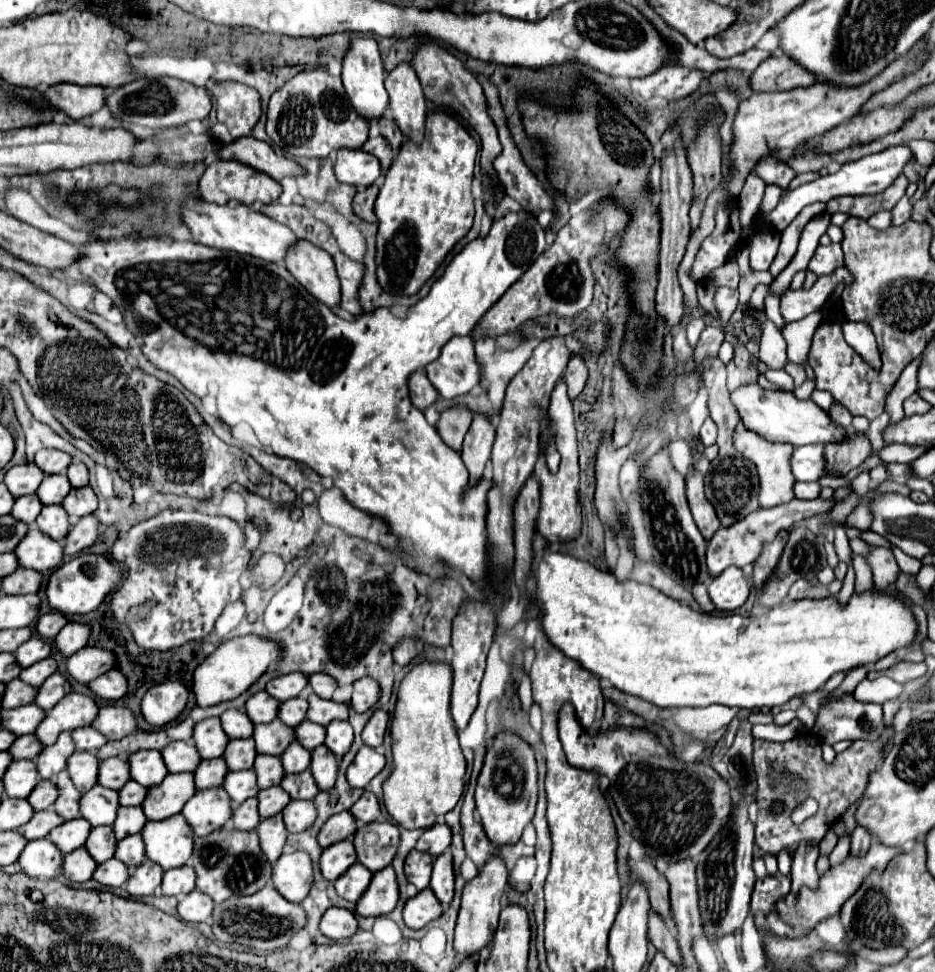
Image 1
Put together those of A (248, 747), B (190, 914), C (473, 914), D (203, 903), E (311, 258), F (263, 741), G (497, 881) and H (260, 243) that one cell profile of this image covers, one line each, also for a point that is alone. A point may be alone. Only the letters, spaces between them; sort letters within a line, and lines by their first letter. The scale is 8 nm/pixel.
A
B D
C G
E
F
H

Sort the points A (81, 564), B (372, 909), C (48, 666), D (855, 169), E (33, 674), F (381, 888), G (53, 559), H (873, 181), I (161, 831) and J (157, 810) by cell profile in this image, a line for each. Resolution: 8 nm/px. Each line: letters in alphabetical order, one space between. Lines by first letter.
A
B F
C E
D H
G
I
J

